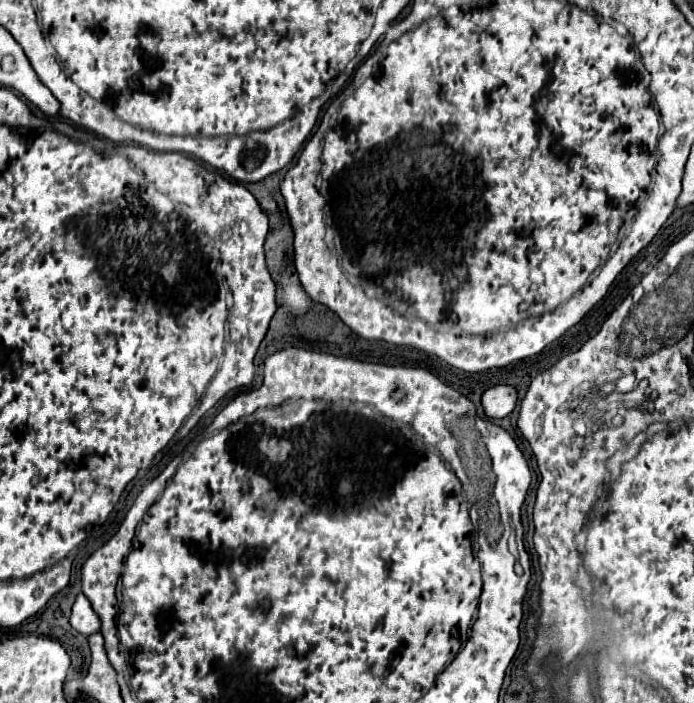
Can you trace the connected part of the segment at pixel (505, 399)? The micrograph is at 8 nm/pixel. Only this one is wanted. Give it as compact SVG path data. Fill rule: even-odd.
M496 385L482 395L484 411L488 417L494 417L494 419L502 419L510 415L516 403L518 403L518 391L512 385Z

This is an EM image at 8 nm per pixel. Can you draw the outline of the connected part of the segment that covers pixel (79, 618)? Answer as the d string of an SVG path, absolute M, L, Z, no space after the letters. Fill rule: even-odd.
M80 593L76 597L76 603L72 607L72 617L70 617L70 625L80 631L82 635L92 635L100 629L100 619L94 613L90 601Z

